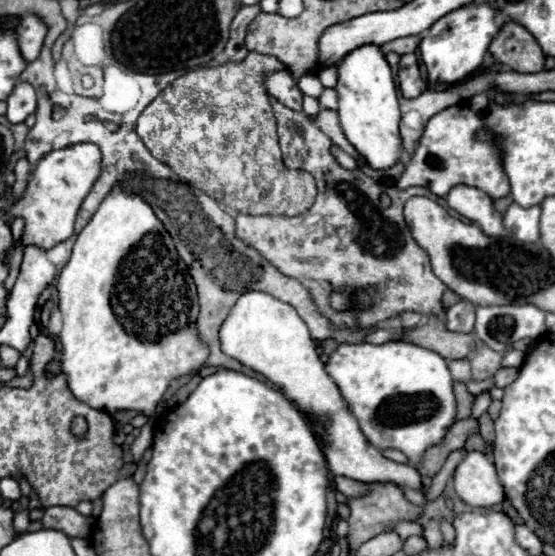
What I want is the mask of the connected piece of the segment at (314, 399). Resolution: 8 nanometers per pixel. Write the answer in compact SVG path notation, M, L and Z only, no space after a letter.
M244 292L220 328L220 342L224 354L278 384L300 412L312 412L318 416L320 424L328 432L328 448L324 450L324 456L334 476L346 476L358 482L390 482L400 488L422 490L422 476L416 468L384 458L382 452L370 446L364 438L356 418L342 402L338 386L326 374L324 364L318 358L316 344L310 338L306 322L302 322L290 304L278 302L264 292Z

